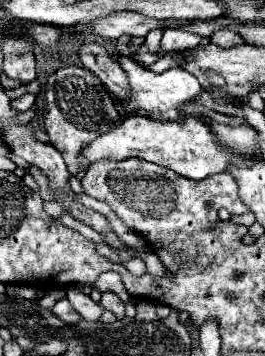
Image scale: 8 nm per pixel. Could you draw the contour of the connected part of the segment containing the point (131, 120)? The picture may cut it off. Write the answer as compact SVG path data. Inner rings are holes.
M189 101L185 103L185 107L181 107L181 117L183 121L153 121L147 117L123 117L123 121L115 127L111 127L105 135L99 135L97 139L93 139L89 145L83 147L83 157L87 159L89 165L93 165L95 161L101 159L115 159L115 161L123 161L129 157L139 157L145 161L151 161L155 165L167 167L171 171L175 171L177 175L183 175L187 179L205 179L207 175L219 173L219 171L227 171L227 163L235 161L239 165L243 165L243 159L239 159L237 155L223 151L217 143L215 143L215 135L209 131L209 127L205 125L203 119L199 119L199 115L203 117L211 117L219 123L245 123L239 117L229 117L229 115L221 115L217 117L215 111L207 111L203 109L203 105Z

